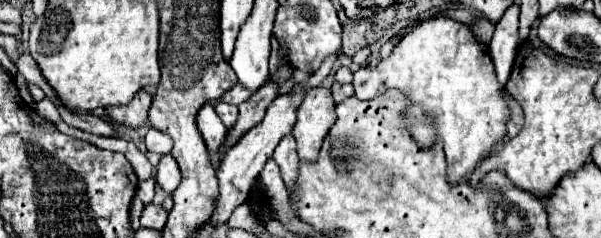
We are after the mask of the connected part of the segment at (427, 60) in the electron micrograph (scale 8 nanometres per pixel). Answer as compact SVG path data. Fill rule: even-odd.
M434 17L430 21L420 23L414 27L390 53L390 57L382 59L376 67L364 67L353 75L352 85L356 89L356 97L362 101L372 99L374 95L382 95L388 89L400 89L416 103L406 115L406 123L412 129L416 141L426 147L436 141L444 143L444 153L448 161L448 179L450 183L462 183L468 175L476 169L476 165L492 153L494 145L506 135L506 123L510 119L510 109L504 99L504 89L496 79L494 63L490 59L490 51L484 43L480 43L472 29L464 23L458 23L450 17ZM426 115L432 115L436 121L434 125L426 123Z

